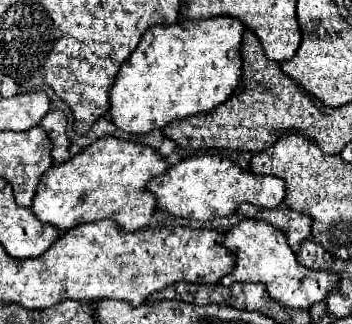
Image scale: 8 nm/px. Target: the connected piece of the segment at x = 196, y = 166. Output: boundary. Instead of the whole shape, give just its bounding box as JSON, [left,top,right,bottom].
[145,154,285,222]

